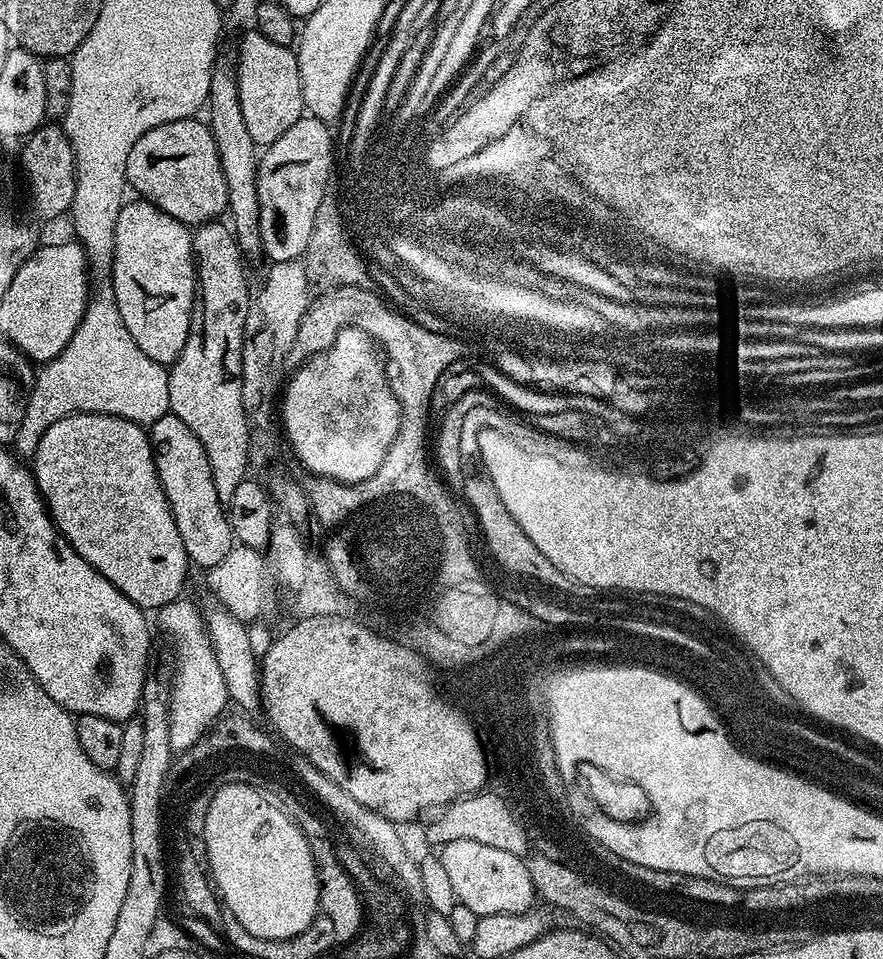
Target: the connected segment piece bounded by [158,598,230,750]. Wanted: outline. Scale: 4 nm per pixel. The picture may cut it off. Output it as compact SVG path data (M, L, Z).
M187 598L170 602L158 609L160 628L176 636L176 660L170 710L170 744L176 750L188 747L217 713L229 707L226 681L211 646L201 609L196 609Z

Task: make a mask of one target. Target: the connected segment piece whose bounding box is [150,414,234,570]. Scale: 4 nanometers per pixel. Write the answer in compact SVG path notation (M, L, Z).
M171 414L151 424L150 439L160 485L174 514L178 534L182 534L182 546L186 546L189 561L201 570L218 566L218 562L222 562L234 547L234 537L225 505L218 498L218 490L214 490L210 458L206 458L202 442L198 442L194 430L190 430L182 418Z

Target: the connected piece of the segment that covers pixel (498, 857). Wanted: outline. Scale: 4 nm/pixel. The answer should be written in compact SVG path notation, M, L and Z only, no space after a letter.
M451 840L439 849L438 855L454 885L457 901L468 906L477 916L522 914L533 907L532 879L528 865L521 857L469 840Z

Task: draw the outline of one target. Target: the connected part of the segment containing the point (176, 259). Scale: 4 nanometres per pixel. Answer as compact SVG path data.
M143 198L129 199L122 206L122 210L118 214L118 222L114 226L112 285L114 286L114 298L118 306L118 314L122 314L122 322L126 322L126 330L130 330L130 338L134 338L134 342L138 342L138 350L142 350L142 354L146 354L146 358L150 358L154 362L171 366L178 358L178 354L182 354L182 346L188 344L192 310L196 302L196 294L198 291L196 287L196 262L192 258L192 232L190 231L189 225L178 222L178 218L170 218L170 214L158 210L158 206L154 206L149 200Z

